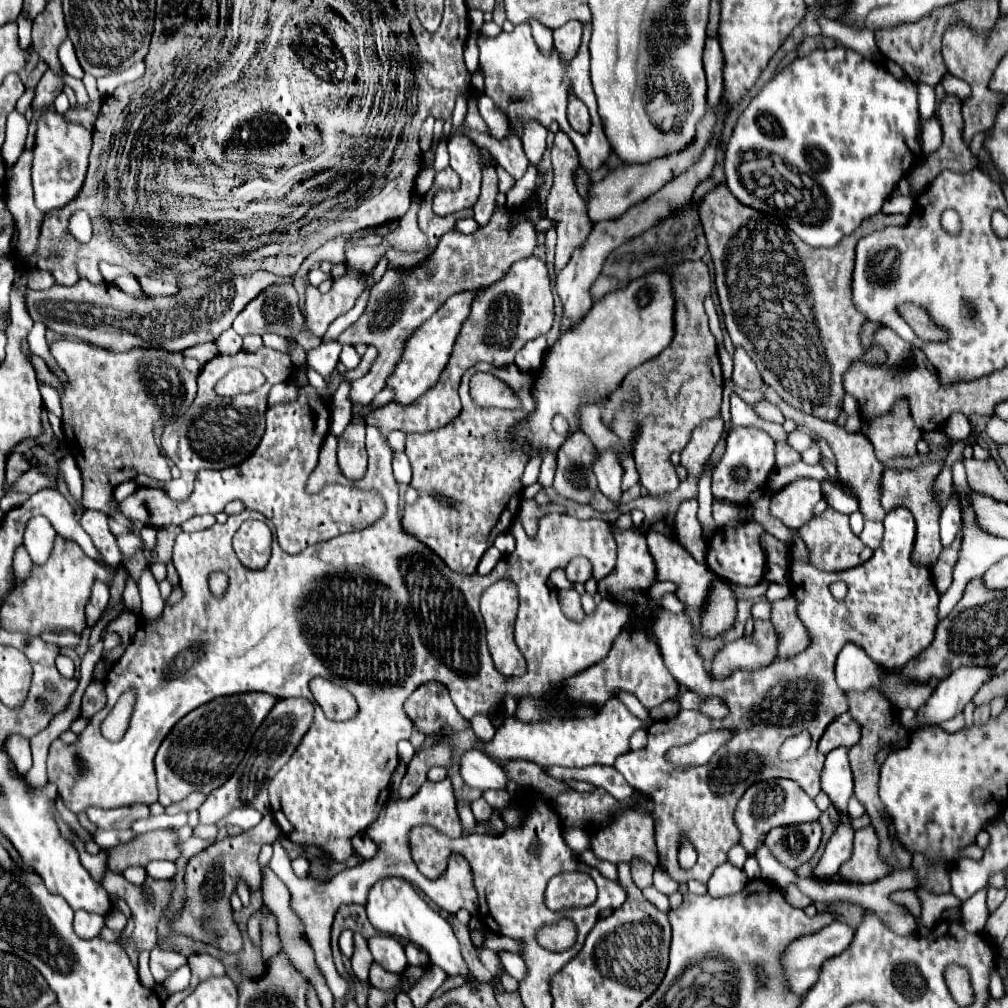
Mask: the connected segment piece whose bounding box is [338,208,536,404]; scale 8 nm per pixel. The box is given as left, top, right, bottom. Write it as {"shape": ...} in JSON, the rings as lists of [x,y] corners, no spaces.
{"shape":[[[498,208],[492,220],[478,228],[474,234],[462,234],[458,230],[442,236],[436,254],[432,254],[424,264],[408,272],[386,270],[382,280],[370,288],[370,300],[364,314],[346,328],[340,336],[340,344],[372,344],[378,348],[378,362],[372,366],[364,378],[348,380],[350,400],[360,404],[370,404],[370,400],[384,388],[384,376],[392,372],[392,364],[400,358],[404,340],[426,322],[452,294],[466,290],[480,290],[496,280],[500,280],[514,262],[532,254],[536,244],[536,232],[526,220],[510,220],[506,208]]]}

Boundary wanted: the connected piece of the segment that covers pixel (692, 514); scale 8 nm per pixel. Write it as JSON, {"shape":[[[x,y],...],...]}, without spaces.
{"shape":[[[688,500],[680,504],[680,512],[676,514],[674,532],[678,542],[692,552],[692,558],[700,564],[706,564],[706,540],[702,538],[702,526],[698,522],[698,500]]]}

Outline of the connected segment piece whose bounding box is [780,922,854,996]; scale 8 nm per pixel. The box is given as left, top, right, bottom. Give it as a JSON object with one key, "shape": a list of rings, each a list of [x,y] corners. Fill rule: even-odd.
{"shape":[[[832,922],[816,934],[806,934],[806,936],[800,936],[800,938],[792,940],[786,946],[786,950],[782,952],[782,958],[780,958],[782,968],[784,968],[784,978],[790,986],[790,992],[796,994],[796,996],[802,996],[818,980],[818,972],[820,972],[822,962],[832,958],[832,956],[842,954],[848,948],[848,944],[852,942],[852,938],[854,938],[854,932],[846,924]]]}

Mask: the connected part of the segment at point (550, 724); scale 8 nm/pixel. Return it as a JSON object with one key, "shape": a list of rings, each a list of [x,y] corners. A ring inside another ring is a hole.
{"shape":[[[616,698],[608,700],[594,716],[564,716],[556,720],[542,720],[536,724],[520,722],[512,716],[496,730],[492,740],[478,740],[476,748],[494,760],[524,758],[546,766],[588,766],[588,764],[614,764],[616,756],[630,750],[630,736],[642,728],[642,722]]]}

